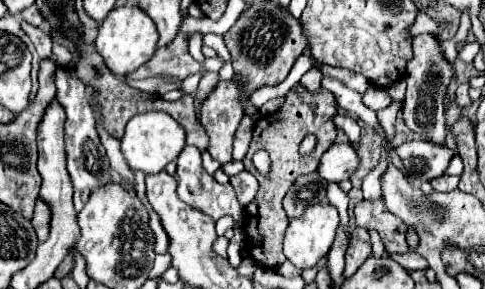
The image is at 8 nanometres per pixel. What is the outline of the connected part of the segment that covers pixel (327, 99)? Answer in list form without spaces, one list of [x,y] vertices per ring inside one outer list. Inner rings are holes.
[[[297,84],[287,94],[283,108],[269,116],[263,116],[253,128],[249,152],[243,162],[245,162],[245,168],[257,176],[261,188],[259,188],[257,198],[245,210],[245,234],[247,234],[247,250],[259,264],[263,264],[267,268],[277,268],[281,262],[285,262],[283,234],[289,224],[289,218],[281,206],[281,200],[301,174],[317,170],[317,162],[319,162],[321,154],[327,148],[331,148],[331,144],[335,142],[335,136],[337,136],[337,128],[333,124],[335,114],[337,114],[337,102],[331,92],[327,92],[323,88],[319,92],[307,92],[301,84]],[[307,134],[313,134],[317,138],[317,144],[311,154],[301,156],[299,144]],[[257,150],[265,150],[271,158],[272,169],[269,176],[261,176],[253,166],[251,158]]]

